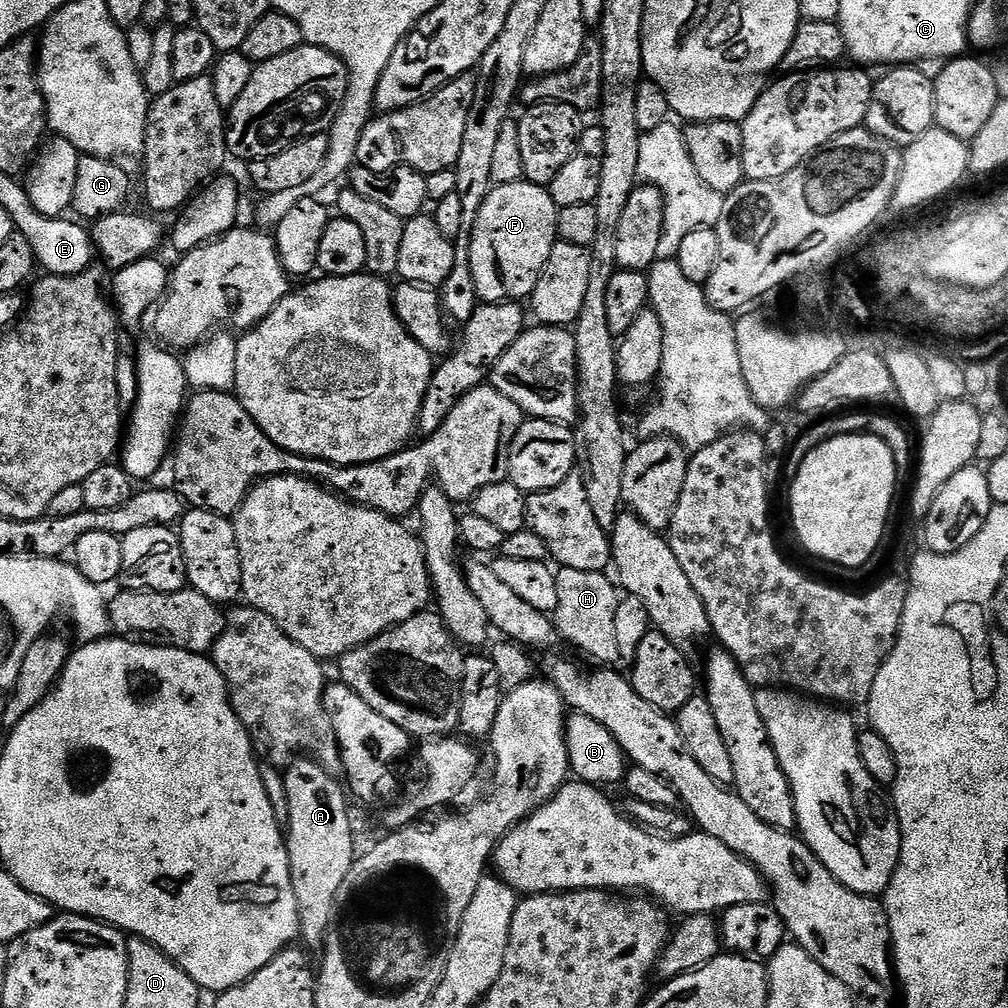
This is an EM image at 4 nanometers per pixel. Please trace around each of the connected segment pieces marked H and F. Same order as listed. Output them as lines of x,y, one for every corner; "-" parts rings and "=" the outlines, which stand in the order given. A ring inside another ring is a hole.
561,567
556,572
558,582
558,606
554,613
555,623
565,637
568,636
584,651
596,660
605,660
605,665
612,666
621,659
618,648
618,606
622,596
617,585
607,580
604,572
587,572
=
521,178
509,184
496,184
488,194
489,196
484,202
484,209
479,209
478,216
481,221
488,220
486,237
492,248
492,260
495,267
494,275
487,281
487,283
489,282
488,288
481,290
479,299
484,302
503,302
506,300
520,302
535,293
540,280
548,270
548,264
552,260
552,252
556,249
560,235
561,207
545,185
543,188
540,184
531,184
528,178

